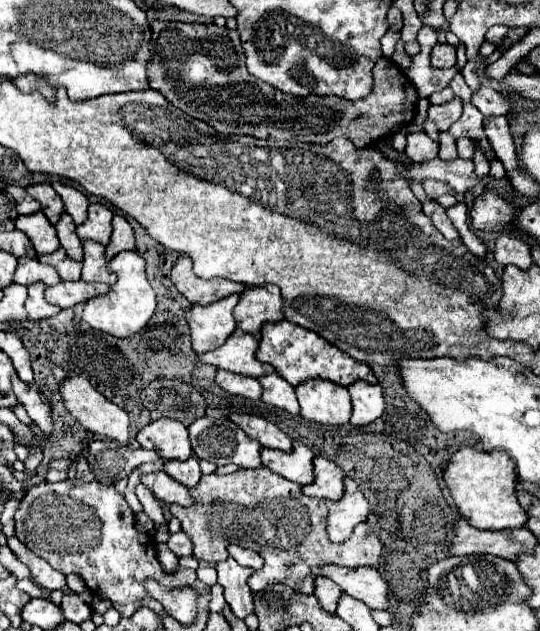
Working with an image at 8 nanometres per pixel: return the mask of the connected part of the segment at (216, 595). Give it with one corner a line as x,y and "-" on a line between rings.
215,584
211,586
211,602
209,602
209,608
211,612
221,612
225,608
225,598
223,598
223,586

